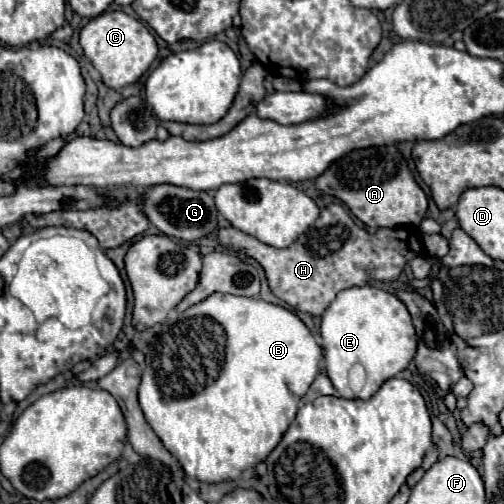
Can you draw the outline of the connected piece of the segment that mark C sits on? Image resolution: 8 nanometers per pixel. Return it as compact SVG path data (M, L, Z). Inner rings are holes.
M105 11L93 17L81 29L79 43L83 47L85 57L101 73L103 83L111 89L121 89L129 83L135 83L157 57L155 37L149 33L149 29L141 21L137 21L135 17L123 11Z

